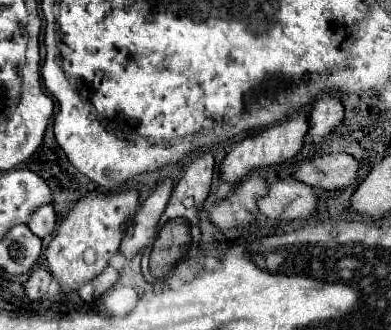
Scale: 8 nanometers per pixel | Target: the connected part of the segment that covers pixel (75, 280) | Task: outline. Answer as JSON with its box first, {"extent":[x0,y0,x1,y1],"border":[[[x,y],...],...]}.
{"extent":[26,189,138,301],"border":[[[136,189],[118,191],[118,193],[88,193],[80,197],[58,225],[56,235],[52,237],[46,249],[46,261],[50,271],[36,267],[30,273],[30,279],[26,281],[26,295],[32,301],[42,299],[42,295],[48,291],[52,275],[60,281],[62,291],[72,291],[82,283],[94,279],[100,271],[104,271],[104,267],[108,265],[108,257],[112,257],[120,247],[120,241],[136,213],[136,207],[138,207]]]}

